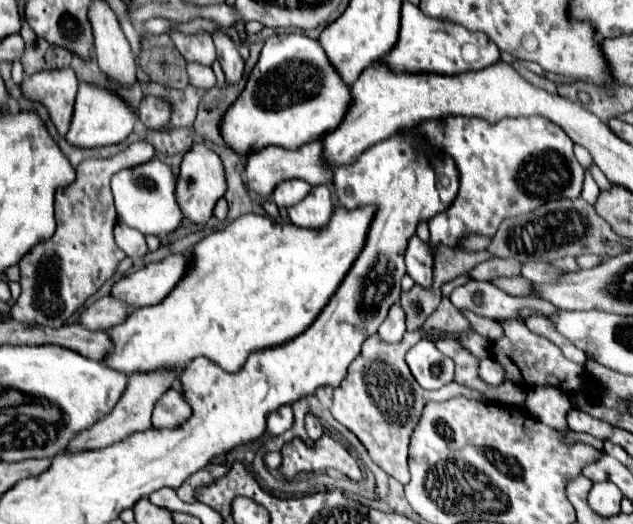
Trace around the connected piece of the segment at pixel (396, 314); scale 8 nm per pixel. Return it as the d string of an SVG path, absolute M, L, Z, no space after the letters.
M396 302L394 308L390 308L388 318L386 318L386 320L382 322L382 326L378 328L378 338L380 338L382 342L396 344L396 342L402 340L404 332L406 332L406 324L404 324L404 320L402 320L402 308L400 308L400 304Z

